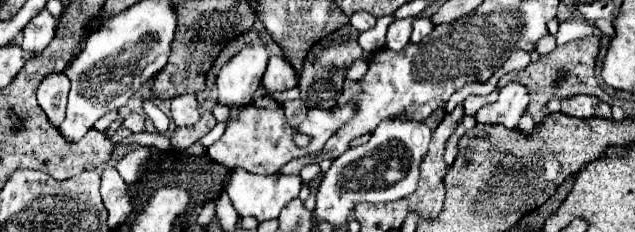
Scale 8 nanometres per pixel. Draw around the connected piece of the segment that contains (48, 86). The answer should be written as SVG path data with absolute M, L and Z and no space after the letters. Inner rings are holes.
M49 74L37 90L39 106L43 108L47 118L53 120L55 128L65 120L67 94L69 94L69 80L65 74Z

